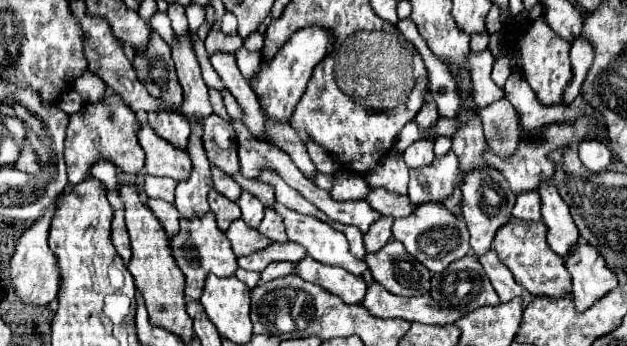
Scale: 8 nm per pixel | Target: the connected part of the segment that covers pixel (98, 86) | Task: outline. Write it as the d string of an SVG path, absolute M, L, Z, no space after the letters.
M87 69L83 75L79 75L79 77L73 81L73 89L83 97L85 103L97 103L97 101L103 97L107 85L105 85L95 73L91 73L91 71Z

